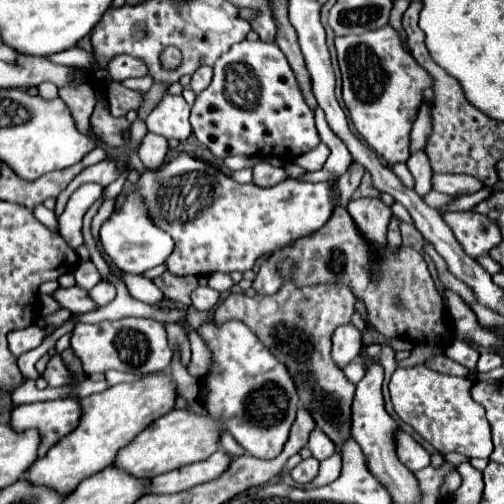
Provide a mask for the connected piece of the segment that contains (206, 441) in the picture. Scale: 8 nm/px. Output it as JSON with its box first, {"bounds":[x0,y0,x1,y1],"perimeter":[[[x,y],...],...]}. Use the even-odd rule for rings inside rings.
{"bounds":[113,410,221,478],"perimeter":[[[171,410],[169,414],[151,422],[141,432],[141,436],[135,436],[127,446],[123,446],[117,452],[113,466],[125,470],[135,478],[155,478],[159,474],[187,466],[191,462],[209,458],[219,448],[217,440],[221,428],[221,422],[217,422],[211,416],[199,416],[189,410]]]}

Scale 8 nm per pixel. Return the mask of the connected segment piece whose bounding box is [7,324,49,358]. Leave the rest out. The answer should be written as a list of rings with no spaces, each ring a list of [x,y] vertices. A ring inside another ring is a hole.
[[[31,324],[27,328],[19,328],[19,330],[11,330],[7,334],[9,350],[19,358],[23,352],[37,348],[47,334],[49,334],[49,328],[39,328],[37,324]]]

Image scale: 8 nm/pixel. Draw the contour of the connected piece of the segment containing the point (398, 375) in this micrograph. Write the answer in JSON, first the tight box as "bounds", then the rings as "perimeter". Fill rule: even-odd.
{"bounds":[389,364,493,458],"perimeter":[[[419,364],[419,366],[413,366],[413,368],[397,368],[391,376],[389,392],[391,392],[391,402],[395,406],[397,416],[405,424],[409,424],[423,440],[427,440],[441,454],[459,452],[467,458],[489,458],[491,452],[493,452],[491,428],[487,424],[483,406],[475,404],[475,400],[471,400],[471,386],[473,386],[473,382],[469,378],[441,374],[441,372],[435,372],[435,370]]]}

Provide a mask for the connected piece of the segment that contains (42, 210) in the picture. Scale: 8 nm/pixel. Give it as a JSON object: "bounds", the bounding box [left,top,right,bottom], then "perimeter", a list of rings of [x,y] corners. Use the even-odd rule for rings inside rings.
{"bounds":[33,204,59,230],"perimeter":[[[39,204],[39,206],[35,206],[33,214],[35,214],[35,218],[37,218],[41,224],[45,224],[47,228],[59,230],[59,228],[57,228],[59,224],[57,224],[57,218],[55,218],[55,212],[53,212],[53,210],[47,210],[43,204]]]}

